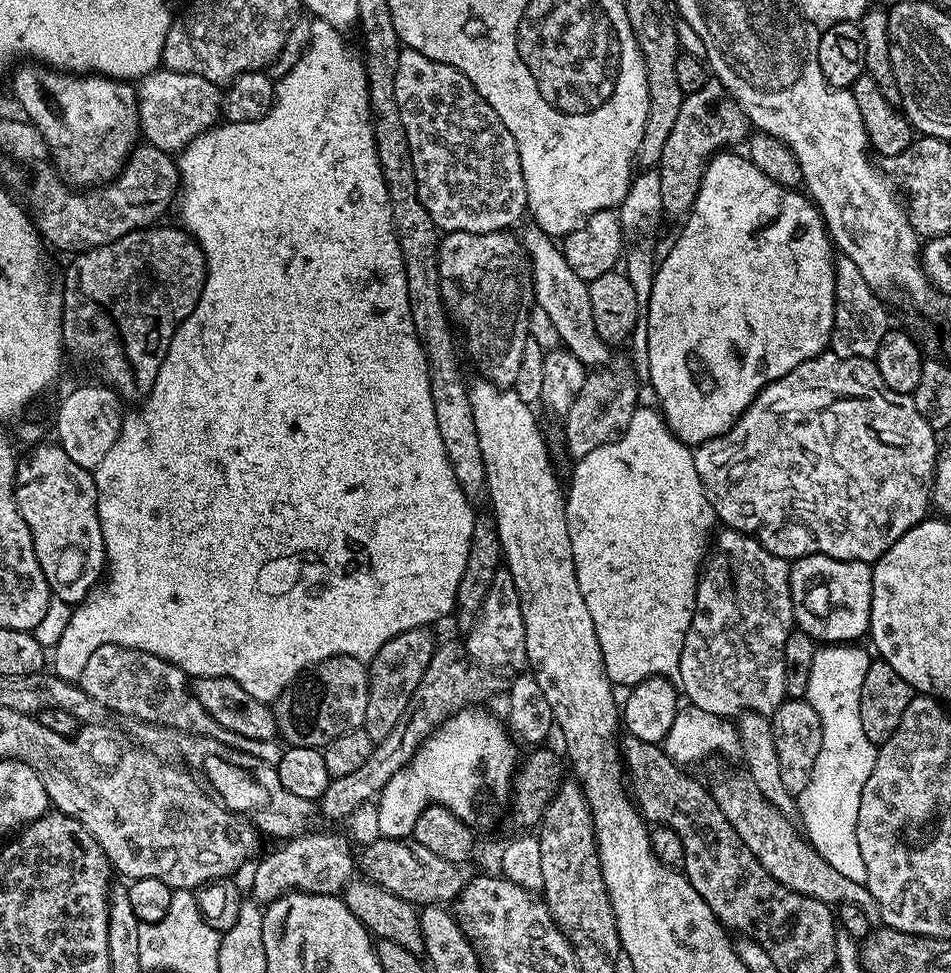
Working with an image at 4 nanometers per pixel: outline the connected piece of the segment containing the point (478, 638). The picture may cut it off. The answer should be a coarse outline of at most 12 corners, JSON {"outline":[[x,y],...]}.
{"outline":[[501,566],[471,628],[481,669],[525,667],[526,626]]}

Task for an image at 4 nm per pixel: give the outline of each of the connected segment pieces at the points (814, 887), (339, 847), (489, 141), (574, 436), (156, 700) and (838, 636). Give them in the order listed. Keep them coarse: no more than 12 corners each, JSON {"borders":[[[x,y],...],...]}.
{"borders":[[[748,775],[710,791],[782,886],[853,904],[881,923],[868,885],[827,864]],[[309,831],[252,872],[251,899],[343,893],[349,841]],[[401,47],[394,98],[444,234],[511,229],[518,146],[470,78]],[[588,372],[563,421],[572,458],[619,436],[638,406],[635,374]],[[98,646],[78,685],[109,713],[215,736],[276,765],[276,740],[218,726],[178,666]],[[791,561],[795,627],[817,642],[868,632],[872,564]]]}

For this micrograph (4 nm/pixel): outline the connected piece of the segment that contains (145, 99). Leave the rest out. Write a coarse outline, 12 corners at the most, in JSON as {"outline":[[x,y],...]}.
{"outline":[[161,67],[135,93],[141,137],[169,154],[217,127],[221,89]]}

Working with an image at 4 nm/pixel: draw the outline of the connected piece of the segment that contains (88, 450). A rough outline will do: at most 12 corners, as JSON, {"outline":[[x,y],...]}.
{"outline":[[74,389],[56,412],[70,462],[95,470],[116,446],[121,397]]}

